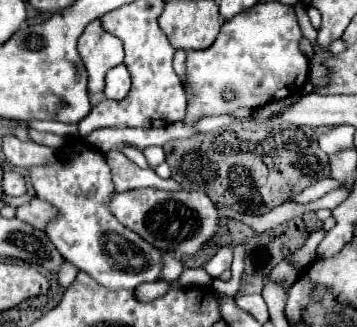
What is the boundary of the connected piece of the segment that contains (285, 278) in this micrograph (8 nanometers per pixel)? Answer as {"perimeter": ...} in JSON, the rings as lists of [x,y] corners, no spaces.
{"perimeter":[[[279,262],[279,266],[275,266],[275,270],[271,270],[271,274],[267,274],[265,280],[271,280],[271,282],[281,284],[289,292],[291,284],[295,284],[295,278],[299,278],[299,270],[295,270],[287,262]]]}

